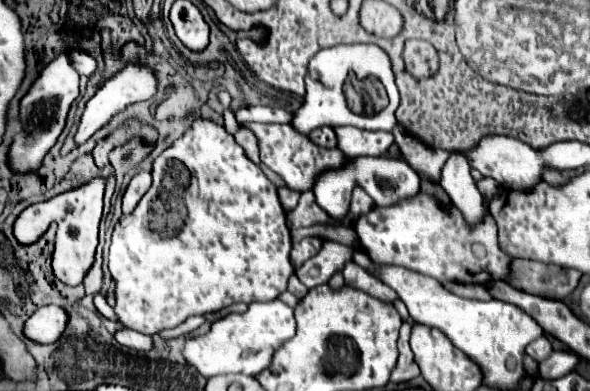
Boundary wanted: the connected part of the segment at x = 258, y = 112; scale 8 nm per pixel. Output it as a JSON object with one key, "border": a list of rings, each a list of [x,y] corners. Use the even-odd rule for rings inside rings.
{"border":[[[250,105],[234,113],[236,121],[258,121],[258,123],[290,123],[292,113],[280,107],[270,107],[270,105]]]}

